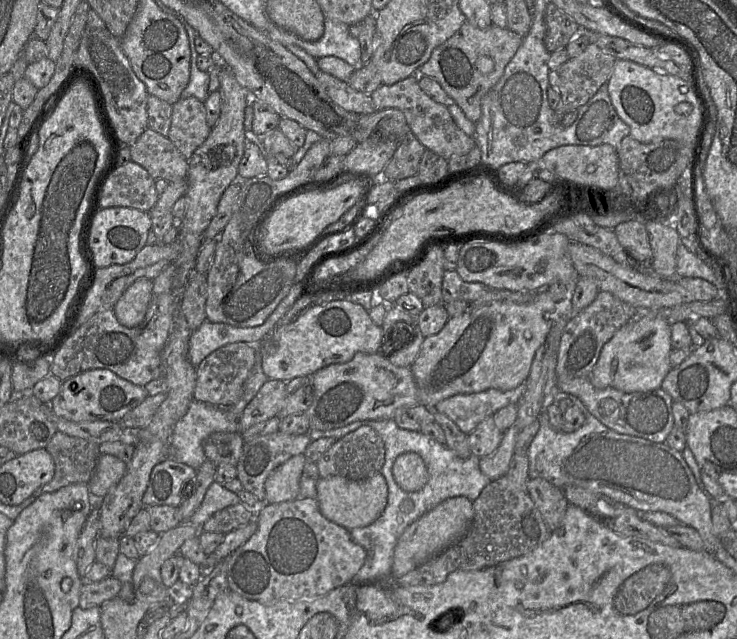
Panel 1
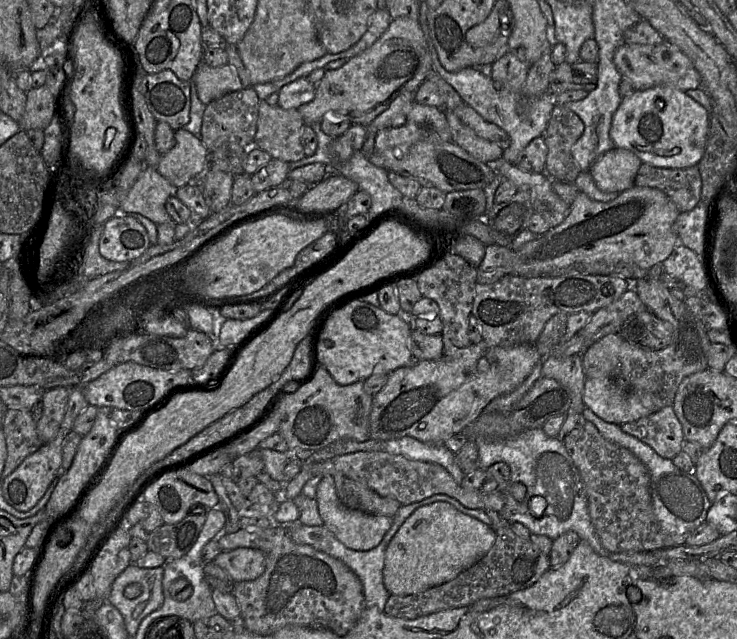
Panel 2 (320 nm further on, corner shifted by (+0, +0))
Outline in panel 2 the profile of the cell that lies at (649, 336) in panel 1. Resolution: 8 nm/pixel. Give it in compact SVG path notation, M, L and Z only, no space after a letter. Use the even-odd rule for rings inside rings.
M587 378L583 401L602 420L618 425L655 412L645 407L634 392L610 378Z

